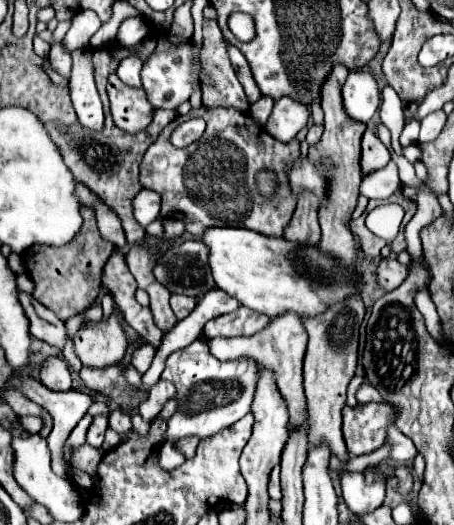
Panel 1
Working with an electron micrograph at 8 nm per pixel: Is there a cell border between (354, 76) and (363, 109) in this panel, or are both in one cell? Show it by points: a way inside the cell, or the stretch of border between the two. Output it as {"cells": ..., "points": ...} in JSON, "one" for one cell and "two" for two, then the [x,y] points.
{"cells":"one","points":[[360,93]]}

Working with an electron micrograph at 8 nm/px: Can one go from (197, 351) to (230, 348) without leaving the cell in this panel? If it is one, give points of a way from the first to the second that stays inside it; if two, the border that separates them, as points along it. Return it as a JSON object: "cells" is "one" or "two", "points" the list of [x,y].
{"cells":"two","points":[[205,339],[211,353],[217,359],[232,361],[241,357],[253,358],[256,362],[260,363],[261,368]]}

